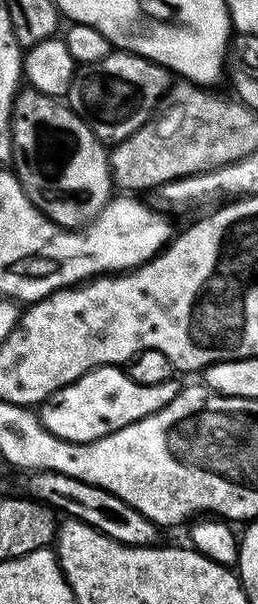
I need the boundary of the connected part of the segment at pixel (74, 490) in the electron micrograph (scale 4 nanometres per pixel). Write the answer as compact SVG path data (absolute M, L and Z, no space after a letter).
M33 472L22 478L24 479L22 491L28 497L38 500L40 504L45 504L52 510L58 510L60 513L67 512L63 514L70 519L81 521L82 524L93 526L101 534L113 538L119 544L130 548L149 548L160 543L159 525L145 518L141 510L129 506L129 502L117 498L117 494L109 490L98 488L89 482L81 482L77 478L69 478L69 474L56 472Z

